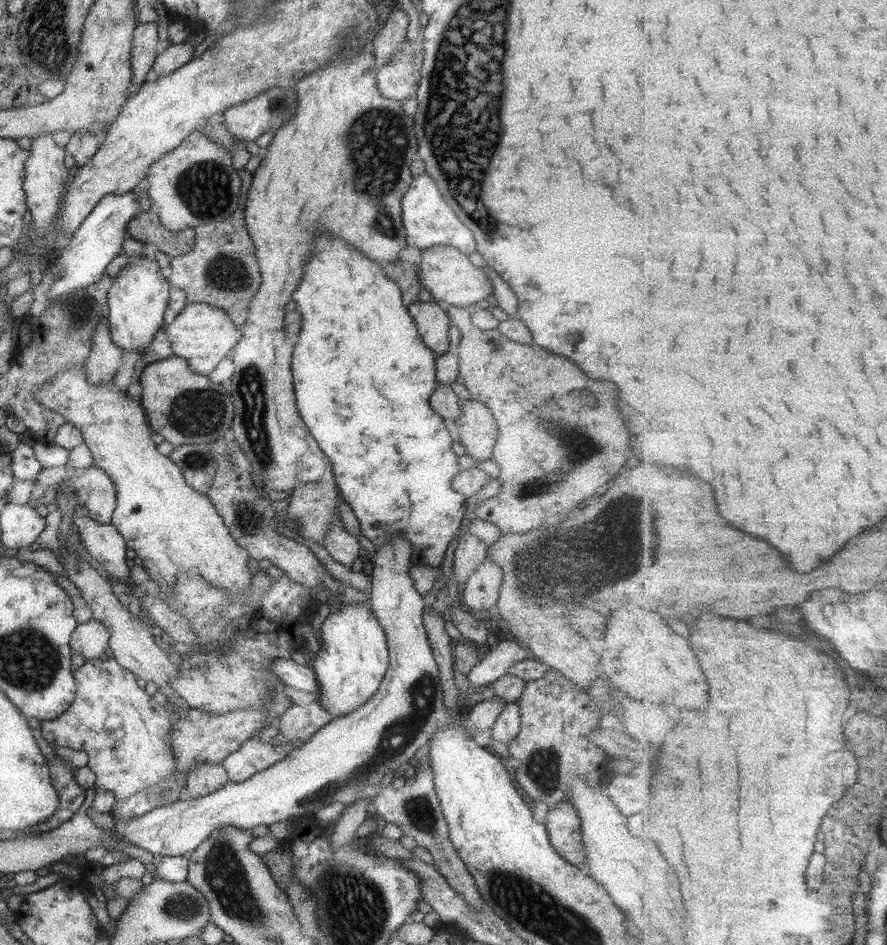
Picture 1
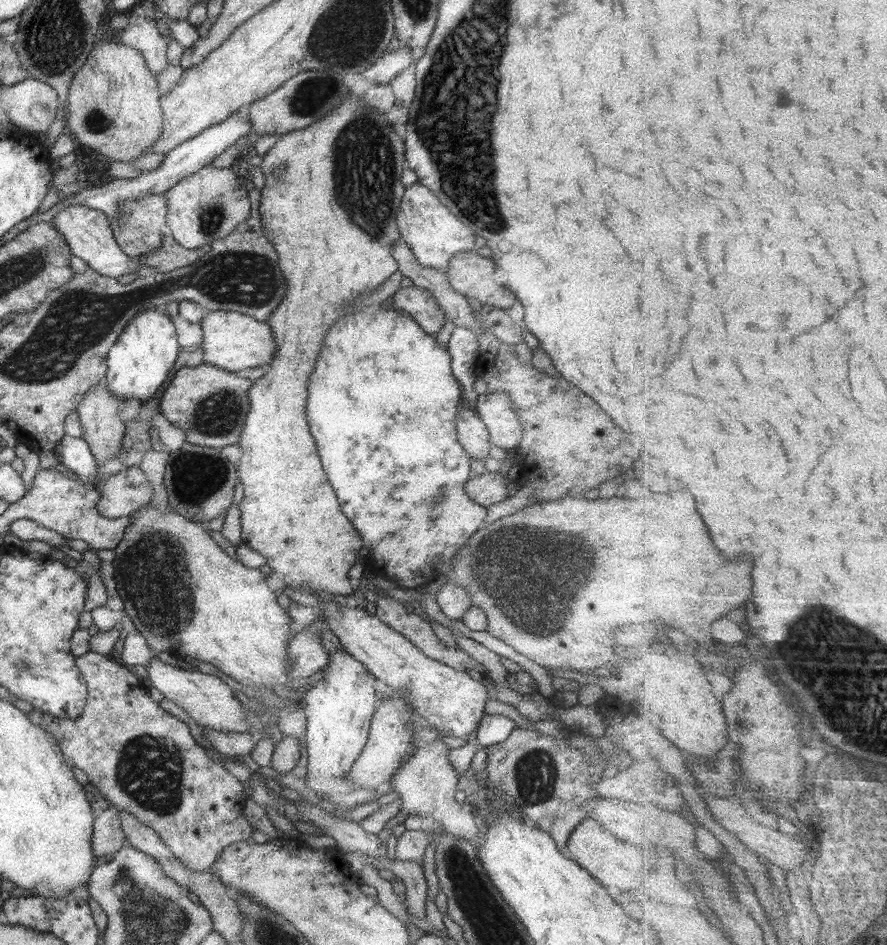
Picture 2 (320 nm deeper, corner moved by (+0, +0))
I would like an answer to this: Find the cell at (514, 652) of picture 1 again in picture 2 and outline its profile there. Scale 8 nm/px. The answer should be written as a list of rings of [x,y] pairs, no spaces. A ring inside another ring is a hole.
[[[327,596],[322,597],[316,614],[326,620],[325,627],[339,640],[342,650],[358,660],[379,686],[387,691],[406,692],[414,714],[429,727],[466,741],[475,736],[487,702],[487,690],[479,681],[465,672],[427,658],[401,634],[375,617],[371,608],[357,610],[354,606],[340,606],[330,602]]]

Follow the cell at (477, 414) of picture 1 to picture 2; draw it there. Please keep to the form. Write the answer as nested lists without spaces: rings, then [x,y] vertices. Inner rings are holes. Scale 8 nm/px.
[[[483,393],[476,398],[473,412],[486,426],[491,446],[515,448],[522,437],[522,428],[511,399],[503,393]]]

